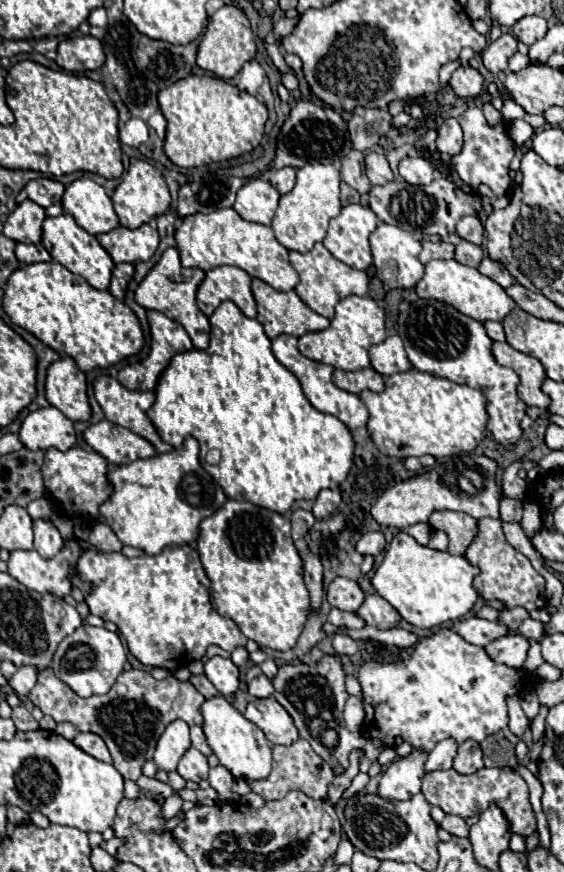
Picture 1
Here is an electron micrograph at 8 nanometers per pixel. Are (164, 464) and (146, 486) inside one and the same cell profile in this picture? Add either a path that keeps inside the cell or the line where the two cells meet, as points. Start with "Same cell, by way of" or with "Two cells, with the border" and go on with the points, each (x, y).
Same cell, by way of (147, 466)

